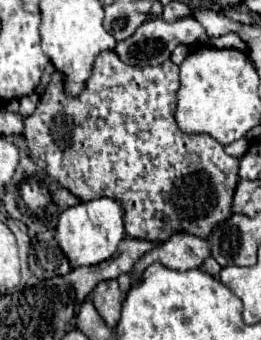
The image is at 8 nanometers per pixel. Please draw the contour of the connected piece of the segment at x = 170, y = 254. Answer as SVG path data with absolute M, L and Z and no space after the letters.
M174 234L170 240L150 250L140 262L136 262L132 276L134 282L138 282L140 272L156 260L162 262L166 268L192 270L200 268L206 258L210 258L210 246L204 238L198 238L194 234Z

